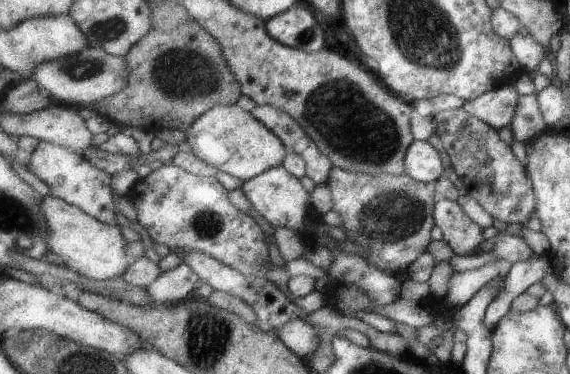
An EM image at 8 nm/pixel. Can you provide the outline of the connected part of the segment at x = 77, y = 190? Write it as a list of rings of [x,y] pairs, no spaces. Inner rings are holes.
[[[40,140],[37,149],[32,153],[30,170],[47,183],[51,195],[83,208],[83,211],[99,218],[103,223],[119,226],[117,213],[114,211],[112,175],[95,167],[82,153]]]

